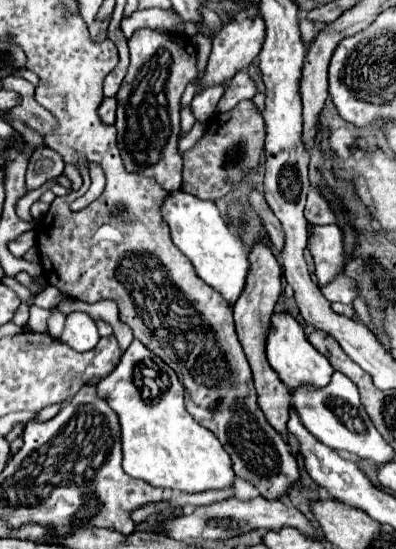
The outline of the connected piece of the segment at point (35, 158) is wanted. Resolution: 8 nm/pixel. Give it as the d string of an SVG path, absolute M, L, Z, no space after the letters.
M50 148L34 150L34 154L30 156L30 162L28 162L28 172L26 172L28 190L34 190L34 188L42 186L44 182L48 182L50 178L60 176L62 170L64 170L64 162L54 150L50 150Z

